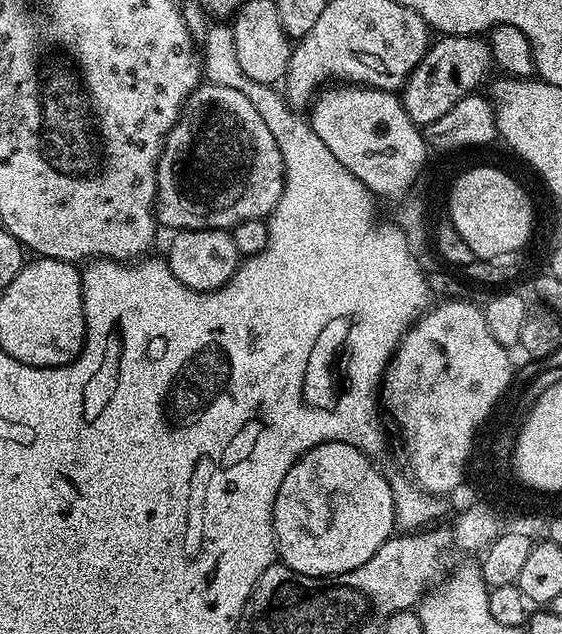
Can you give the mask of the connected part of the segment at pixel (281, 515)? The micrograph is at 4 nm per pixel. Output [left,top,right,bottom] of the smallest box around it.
[275,441,396,577]

